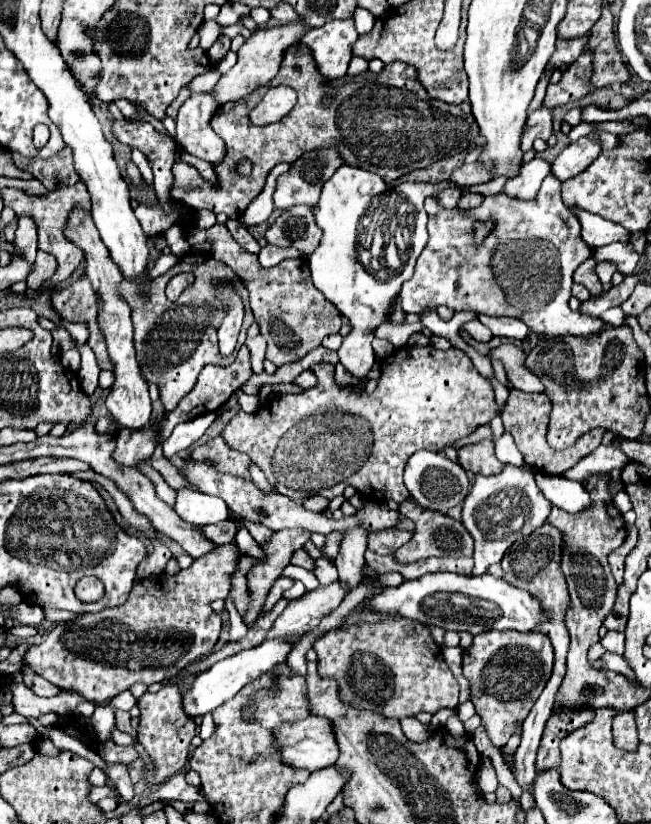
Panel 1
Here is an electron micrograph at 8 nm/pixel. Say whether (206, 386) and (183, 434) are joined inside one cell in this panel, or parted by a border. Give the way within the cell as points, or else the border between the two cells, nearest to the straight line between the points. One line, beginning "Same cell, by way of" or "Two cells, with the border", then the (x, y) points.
Two cells, with the border (162, 442), (166, 441), (171, 436), (173, 429), (178, 424), (193, 420), (194, 418), (197, 418), (200, 414), (205, 414), (206, 412), (218, 411)

